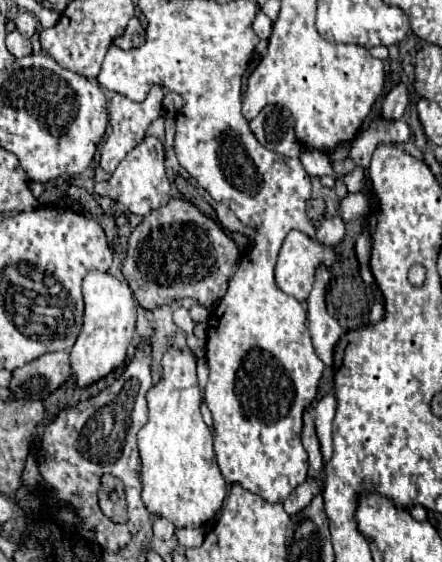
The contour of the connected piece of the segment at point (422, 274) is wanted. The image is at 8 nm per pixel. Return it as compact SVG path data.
M414 265L414 267L410 269L408 279L410 279L410 283L412 283L414 287L422 287L422 285L424 285L424 279L426 279L426 269L424 269L422 265Z

